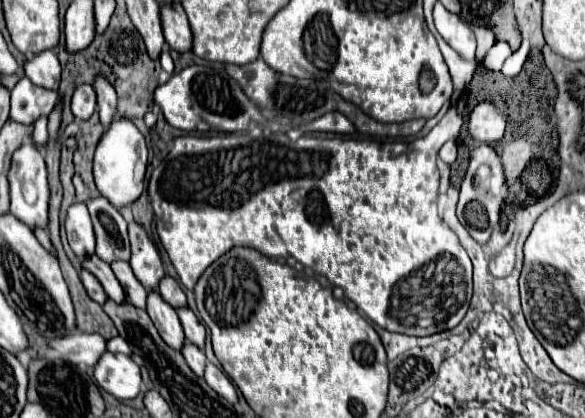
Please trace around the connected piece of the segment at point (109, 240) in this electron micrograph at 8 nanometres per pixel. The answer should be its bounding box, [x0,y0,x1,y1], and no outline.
[88,199,130,265]

